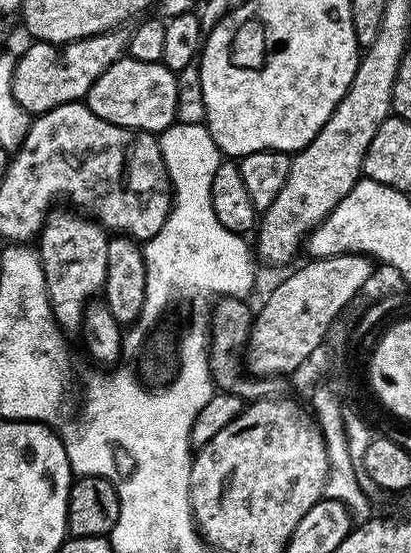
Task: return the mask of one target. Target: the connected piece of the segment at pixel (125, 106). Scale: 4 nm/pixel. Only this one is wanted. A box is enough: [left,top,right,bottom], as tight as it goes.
[84,56,179,135]

